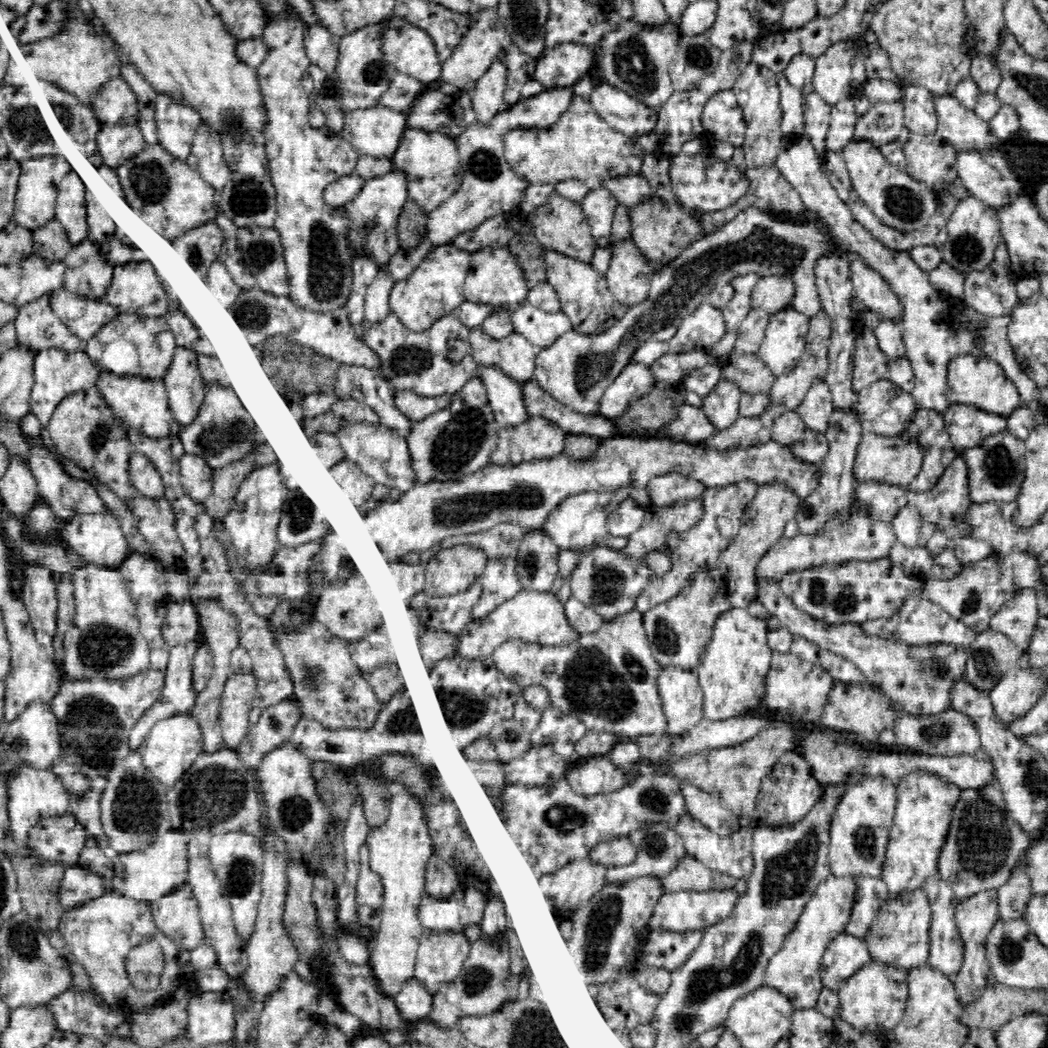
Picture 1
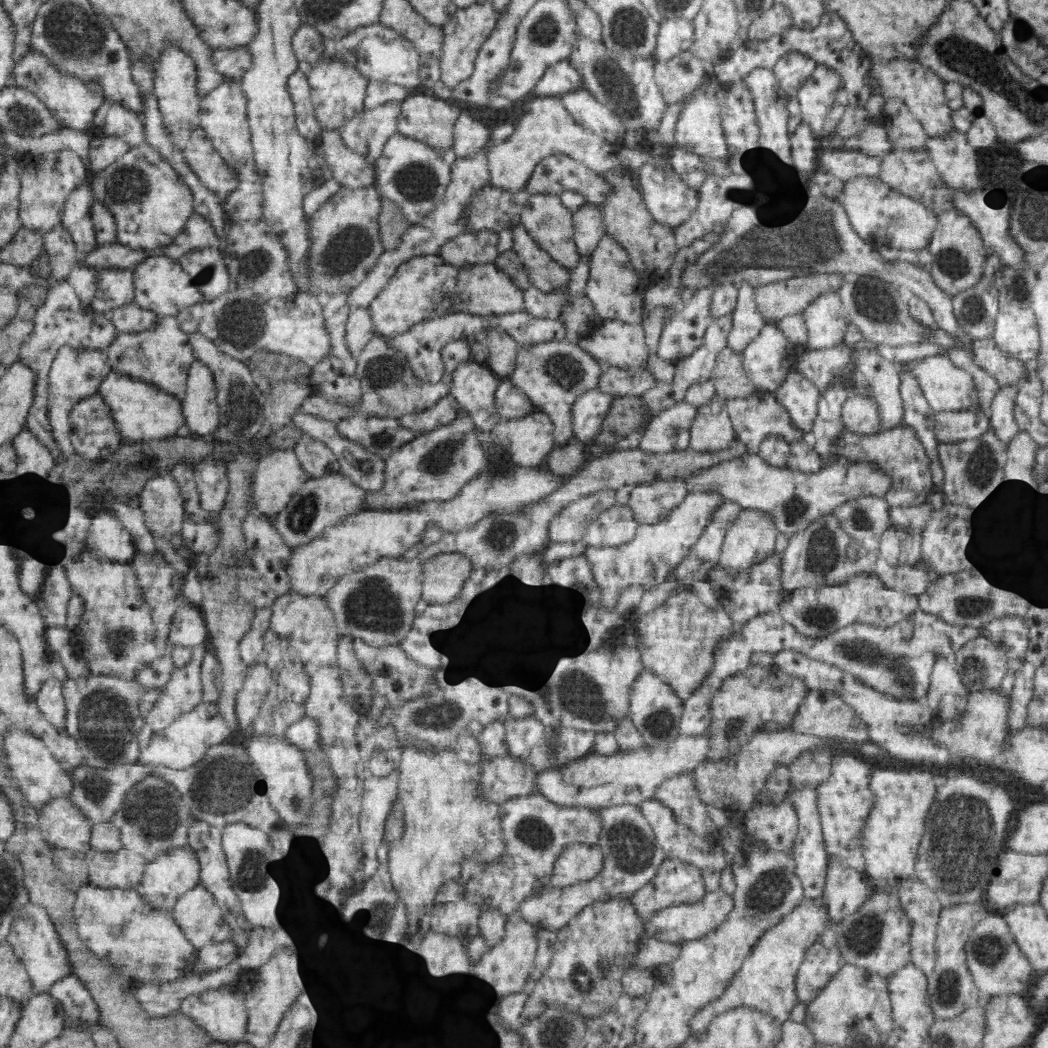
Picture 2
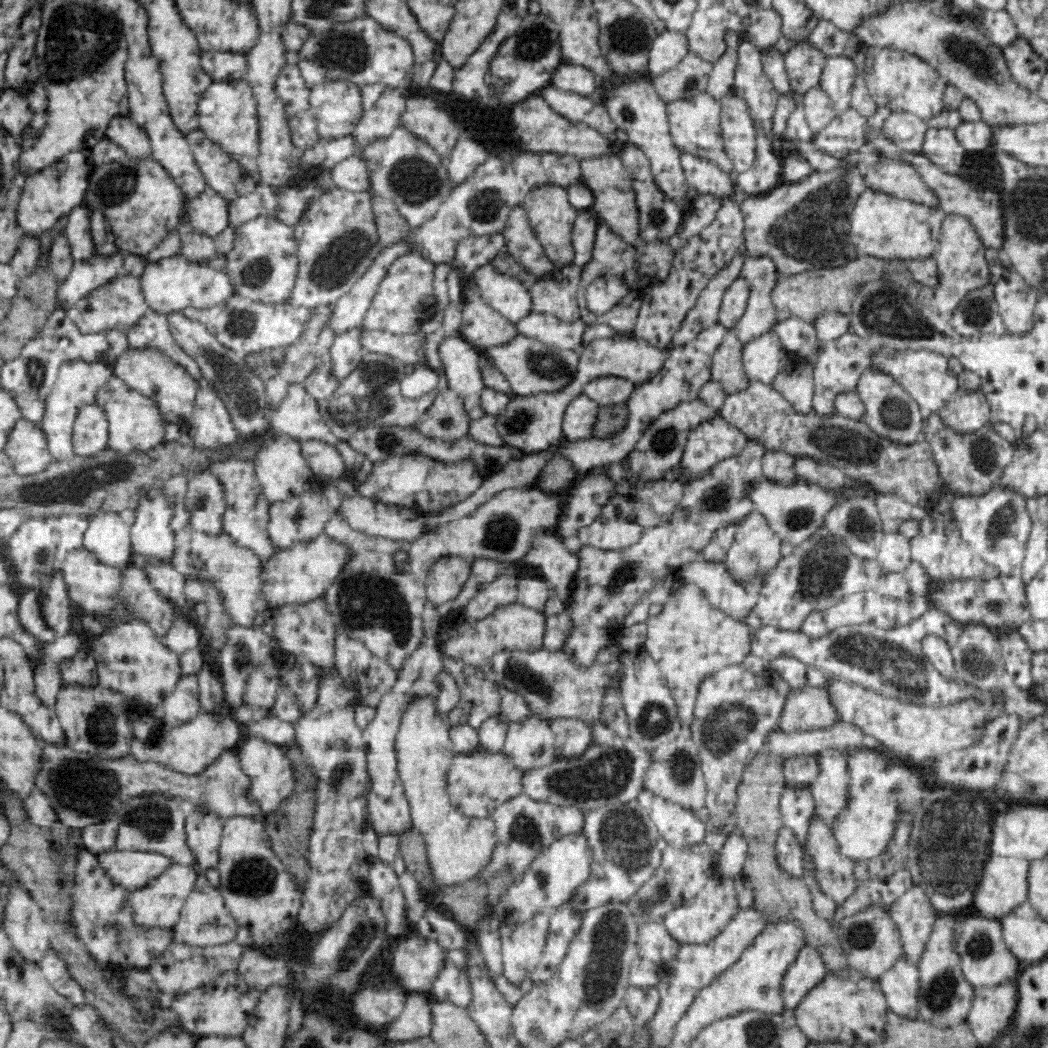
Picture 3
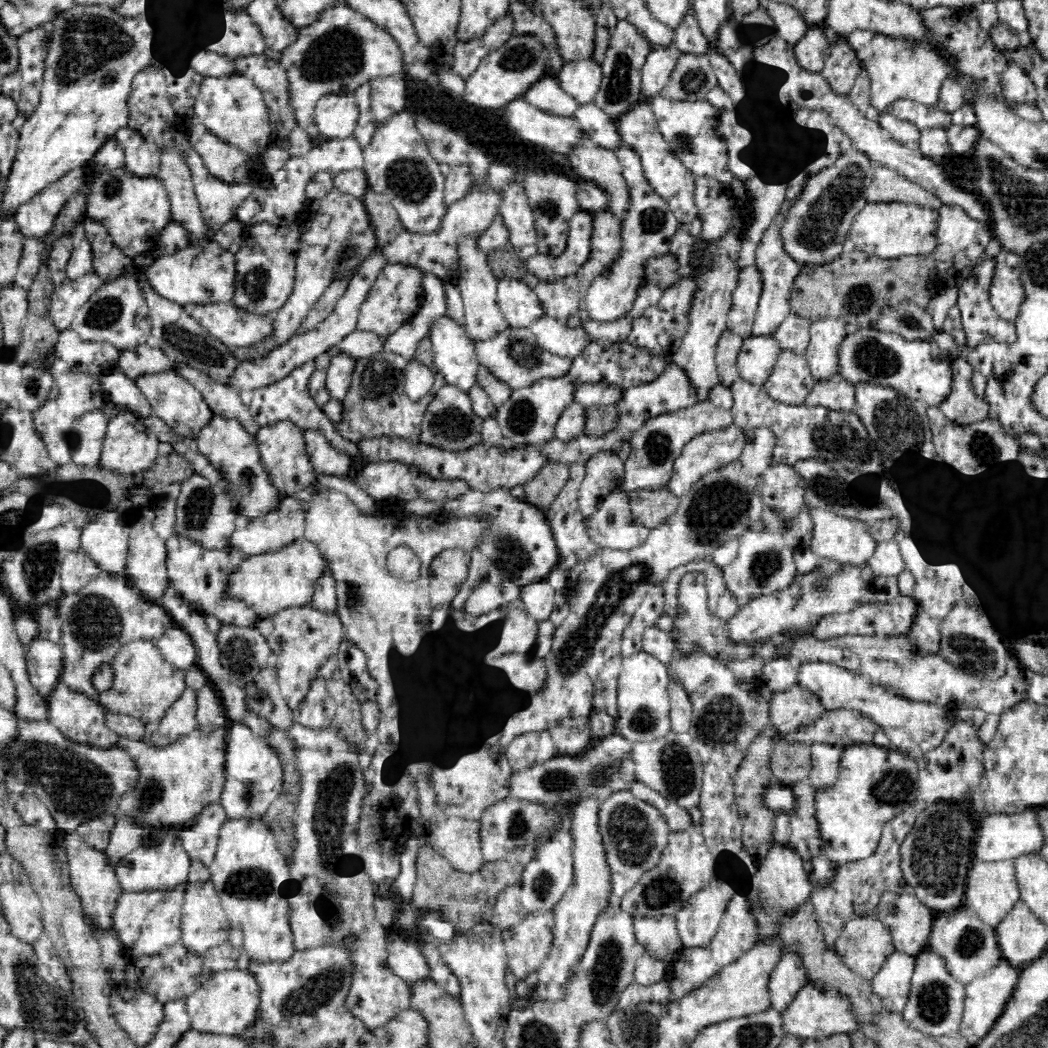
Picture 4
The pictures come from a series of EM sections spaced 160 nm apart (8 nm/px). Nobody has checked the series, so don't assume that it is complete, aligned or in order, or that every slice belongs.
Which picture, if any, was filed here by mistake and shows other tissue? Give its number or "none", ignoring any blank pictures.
none

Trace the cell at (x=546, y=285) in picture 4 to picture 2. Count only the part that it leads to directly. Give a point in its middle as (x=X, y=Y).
(x=547, y=305)

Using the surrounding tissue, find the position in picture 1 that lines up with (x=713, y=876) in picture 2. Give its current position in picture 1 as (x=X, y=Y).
(x=731, y=865)

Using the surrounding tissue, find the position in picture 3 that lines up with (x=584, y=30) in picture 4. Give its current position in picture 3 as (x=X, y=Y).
(x=584, y=30)

